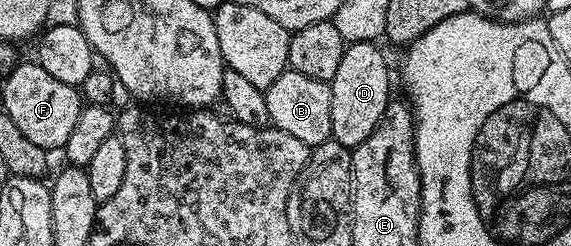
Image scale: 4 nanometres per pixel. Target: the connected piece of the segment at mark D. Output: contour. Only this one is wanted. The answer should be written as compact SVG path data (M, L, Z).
M373 42L349 43L340 56L336 76L328 83L332 96L331 139L353 148L364 144L380 124L384 112L392 101L390 95L390 66L382 55L381 45Z

